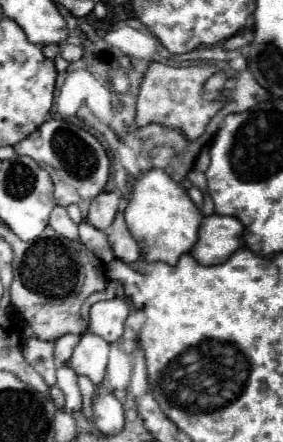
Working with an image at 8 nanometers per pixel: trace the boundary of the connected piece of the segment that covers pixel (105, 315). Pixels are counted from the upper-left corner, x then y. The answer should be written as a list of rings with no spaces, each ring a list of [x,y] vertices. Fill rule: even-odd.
[[[122,297],[94,303],[90,309],[90,333],[104,337],[108,343],[116,343],[122,337],[128,311],[130,305]]]

